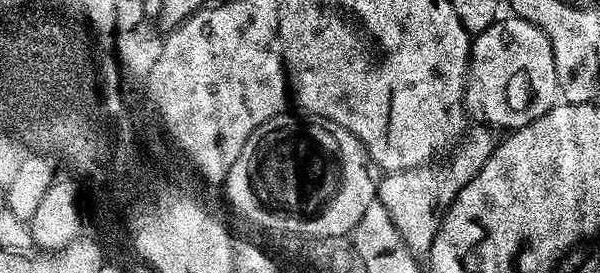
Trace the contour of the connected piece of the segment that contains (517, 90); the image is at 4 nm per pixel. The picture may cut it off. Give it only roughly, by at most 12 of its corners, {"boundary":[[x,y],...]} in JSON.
{"boundary":[[531,21],[476,32],[466,112],[527,125],[559,99],[551,41]]}

